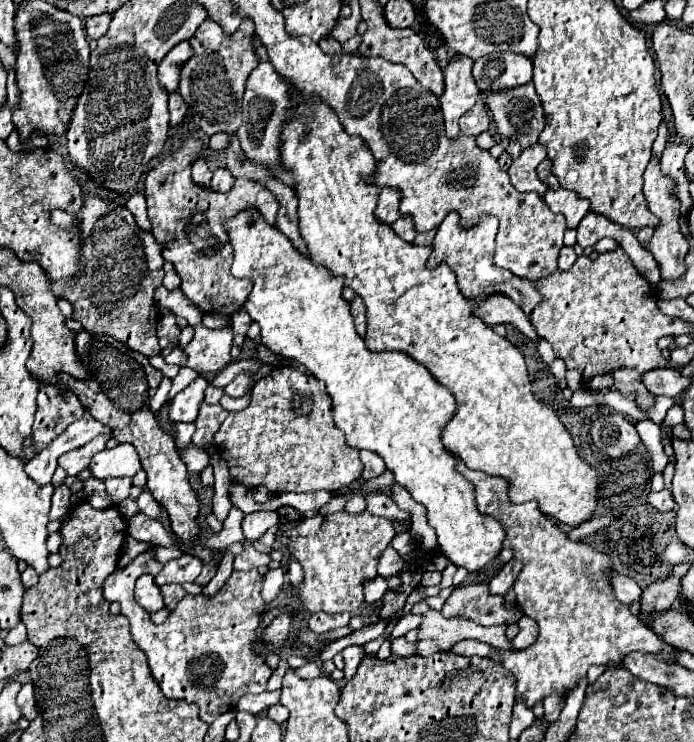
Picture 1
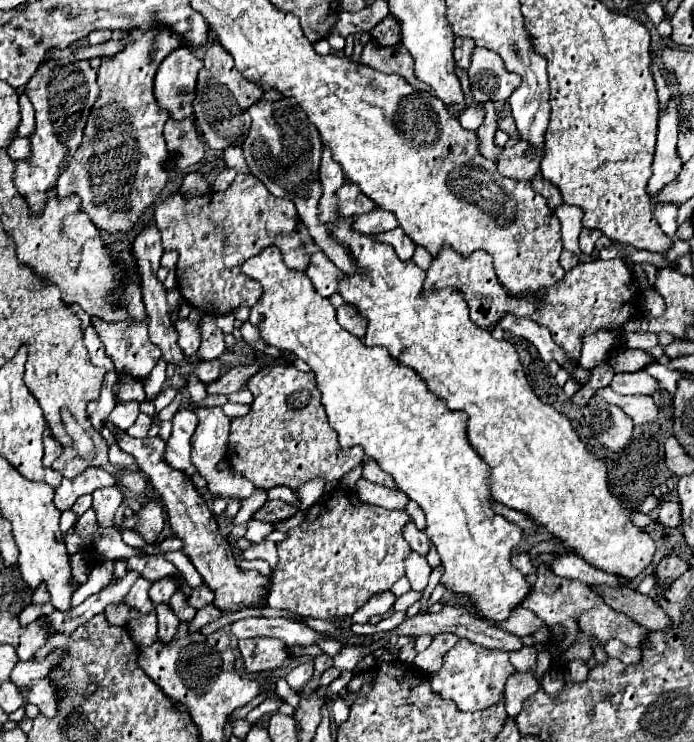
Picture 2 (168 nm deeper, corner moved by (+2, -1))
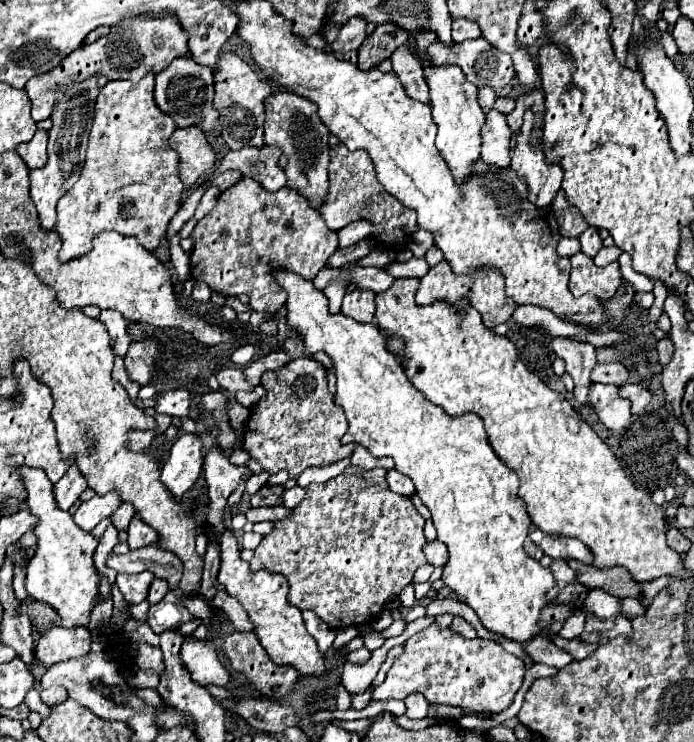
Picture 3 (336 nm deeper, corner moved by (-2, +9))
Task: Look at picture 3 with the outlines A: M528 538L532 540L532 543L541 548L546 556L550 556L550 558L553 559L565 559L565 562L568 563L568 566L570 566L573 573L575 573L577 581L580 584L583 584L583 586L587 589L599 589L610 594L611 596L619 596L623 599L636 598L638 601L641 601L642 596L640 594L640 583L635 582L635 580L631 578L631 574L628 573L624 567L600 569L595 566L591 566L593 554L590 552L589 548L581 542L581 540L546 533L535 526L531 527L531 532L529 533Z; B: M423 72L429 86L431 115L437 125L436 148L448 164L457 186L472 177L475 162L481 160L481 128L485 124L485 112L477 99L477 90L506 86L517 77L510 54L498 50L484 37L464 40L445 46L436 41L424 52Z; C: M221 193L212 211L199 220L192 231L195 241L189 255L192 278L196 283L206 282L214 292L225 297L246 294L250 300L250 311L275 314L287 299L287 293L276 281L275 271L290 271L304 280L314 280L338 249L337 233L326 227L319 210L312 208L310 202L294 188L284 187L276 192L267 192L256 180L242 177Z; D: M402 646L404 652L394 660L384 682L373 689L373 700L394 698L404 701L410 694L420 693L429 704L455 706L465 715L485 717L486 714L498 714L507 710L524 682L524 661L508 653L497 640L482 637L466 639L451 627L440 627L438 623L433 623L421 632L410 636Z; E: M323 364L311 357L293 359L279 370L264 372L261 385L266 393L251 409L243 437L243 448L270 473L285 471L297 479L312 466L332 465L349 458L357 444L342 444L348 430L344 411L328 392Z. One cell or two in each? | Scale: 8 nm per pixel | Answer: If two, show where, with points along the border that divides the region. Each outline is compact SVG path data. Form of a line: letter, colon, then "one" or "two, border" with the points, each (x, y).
A: two, border (565, 559), (573, 557), (590, 564)
B: two, border (424, 62), (426, 61), (431, 65), (457, 65), (463, 75), (478, 88)
C: one
D: one
E: one

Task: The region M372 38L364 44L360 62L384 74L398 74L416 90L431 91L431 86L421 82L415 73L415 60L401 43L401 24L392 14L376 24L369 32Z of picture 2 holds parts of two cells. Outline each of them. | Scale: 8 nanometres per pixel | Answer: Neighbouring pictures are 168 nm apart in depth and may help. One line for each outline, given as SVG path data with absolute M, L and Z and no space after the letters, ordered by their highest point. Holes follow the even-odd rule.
M389 13L369 33L381 46L389 46L401 42L401 24Z
M372 37L363 46L360 54L362 64L372 66L384 74L398 74L416 90L431 91L431 86L421 82L416 76L415 60L401 42L381 46Z

